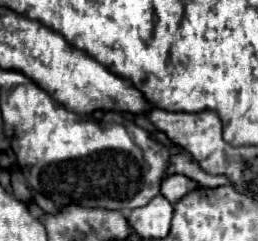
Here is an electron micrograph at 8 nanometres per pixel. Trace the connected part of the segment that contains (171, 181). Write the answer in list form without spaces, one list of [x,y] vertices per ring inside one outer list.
[[[173,174],[173,176],[167,176],[161,184],[161,194],[171,202],[175,204],[181,196],[185,196],[185,192],[189,192],[189,188],[197,188],[199,184],[185,178],[185,176],[179,176],[179,174]]]

